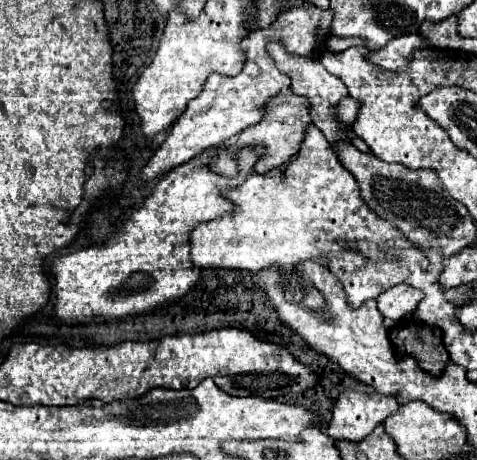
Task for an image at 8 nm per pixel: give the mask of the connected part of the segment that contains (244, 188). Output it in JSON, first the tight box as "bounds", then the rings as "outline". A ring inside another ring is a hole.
{"bounds":[190,124,414,272],"outline":[[[314,124],[306,126],[306,134],[298,156],[294,156],[282,172],[282,178],[272,178],[266,174],[252,174],[240,186],[222,190],[222,196],[234,204],[234,210],[214,218],[212,222],[202,222],[190,232],[190,260],[198,268],[228,268],[228,270],[248,270],[258,272],[268,266],[288,268],[304,260],[314,260],[326,256],[326,252],[338,252],[342,248],[360,250],[366,258],[382,260],[382,250],[386,246],[414,248],[394,226],[378,218],[362,202],[358,194],[358,184],[348,174],[348,170],[338,162],[328,140]]]}

